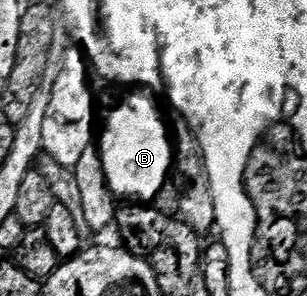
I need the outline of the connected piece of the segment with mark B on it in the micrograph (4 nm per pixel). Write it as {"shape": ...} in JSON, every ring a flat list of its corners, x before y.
{"shape":[[144,92,129,94,132,95,109,116,108,123,105,126,103,123,98,149,104,175,113,195,148,204,163,192,168,182,168,173,173,173,174,138,154,99,147,98]]}

